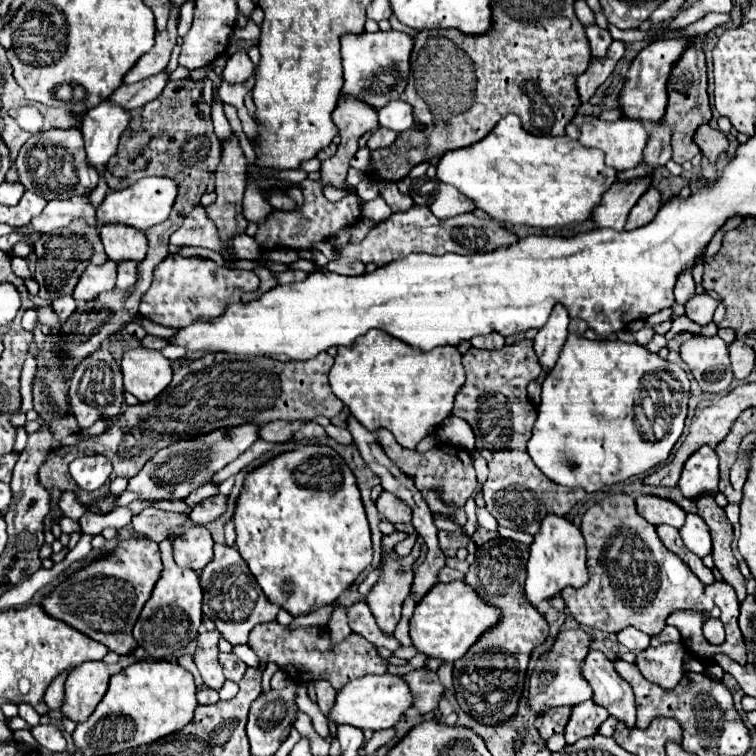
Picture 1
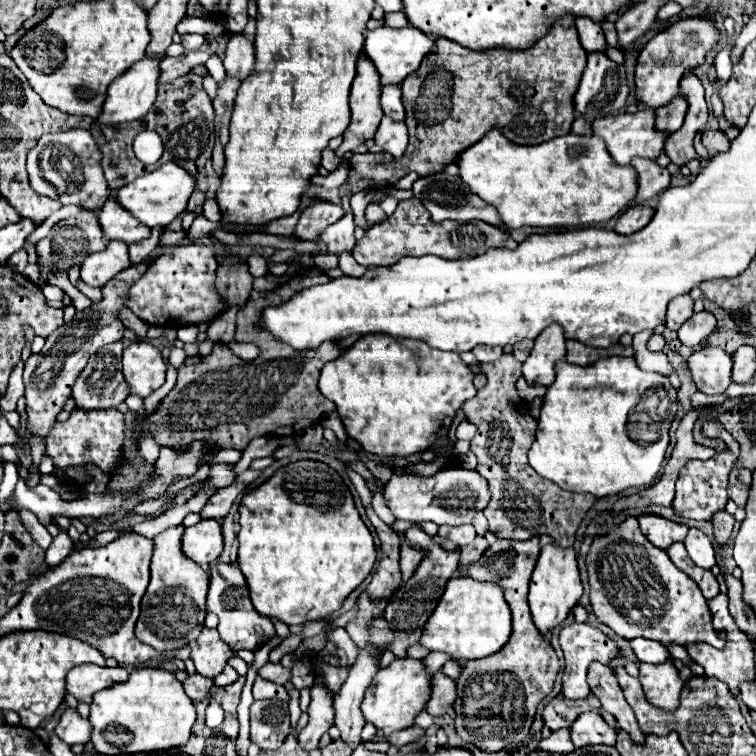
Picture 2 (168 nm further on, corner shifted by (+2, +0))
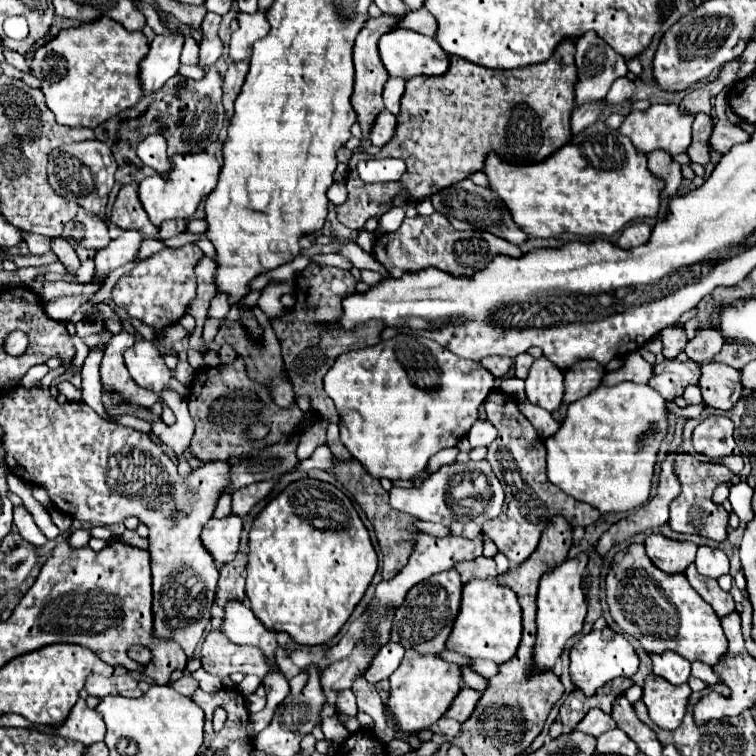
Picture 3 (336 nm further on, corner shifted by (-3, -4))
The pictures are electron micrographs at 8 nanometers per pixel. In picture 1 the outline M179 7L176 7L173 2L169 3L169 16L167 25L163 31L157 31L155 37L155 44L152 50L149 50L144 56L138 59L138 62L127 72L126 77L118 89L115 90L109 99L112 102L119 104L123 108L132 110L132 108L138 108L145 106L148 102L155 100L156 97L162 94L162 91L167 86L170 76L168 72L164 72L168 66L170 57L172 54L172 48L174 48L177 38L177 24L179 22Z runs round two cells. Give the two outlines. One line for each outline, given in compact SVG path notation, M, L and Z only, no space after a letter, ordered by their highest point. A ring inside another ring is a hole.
M173 2L169 3L169 16L167 25L163 31L157 31L155 44L152 50L149 50L144 56L138 59L138 62L127 72L124 78L124 84L134 84L149 78L158 72L162 72L168 66L177 38L177 24L179 22L179 7Z
M162 71L134 84L122 83L122 86L109 96L109 99L128 110L145 106L162 94L169 78L168 72Z

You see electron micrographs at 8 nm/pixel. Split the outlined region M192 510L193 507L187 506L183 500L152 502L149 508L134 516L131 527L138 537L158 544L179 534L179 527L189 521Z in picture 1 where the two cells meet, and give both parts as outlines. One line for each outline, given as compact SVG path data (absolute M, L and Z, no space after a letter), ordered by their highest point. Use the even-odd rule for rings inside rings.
M162 500L152 502L152 506L158 510L171 511L176 513L185 513L188 516L191 515L193 507L189 507L183 502L183 500Z
M151 505L142 510L138 516L134 516L131 527L138 534L138 537L148 538L158 544L164 539L173 538L179 534L179 527L185 525L189 519L190 516L185 513L164 512Z

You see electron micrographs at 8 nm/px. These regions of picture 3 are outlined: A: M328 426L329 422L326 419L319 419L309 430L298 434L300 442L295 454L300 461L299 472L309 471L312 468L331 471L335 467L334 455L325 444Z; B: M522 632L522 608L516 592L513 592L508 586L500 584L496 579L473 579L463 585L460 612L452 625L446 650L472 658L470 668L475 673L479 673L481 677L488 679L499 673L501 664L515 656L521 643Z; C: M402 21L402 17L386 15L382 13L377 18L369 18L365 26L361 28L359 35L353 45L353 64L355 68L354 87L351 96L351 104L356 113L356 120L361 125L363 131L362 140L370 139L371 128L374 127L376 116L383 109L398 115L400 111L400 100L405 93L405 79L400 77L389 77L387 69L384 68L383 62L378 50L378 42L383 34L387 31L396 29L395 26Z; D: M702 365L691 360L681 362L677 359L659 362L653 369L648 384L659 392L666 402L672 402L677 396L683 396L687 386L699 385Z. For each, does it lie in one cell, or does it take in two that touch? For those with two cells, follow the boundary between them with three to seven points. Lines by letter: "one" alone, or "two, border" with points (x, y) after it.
A: two, border (324, 444), (319, 445), (308, 457), (300, 461)
B: two, border (472, 659), (489, 659), (499, 665)
C: two, border (390, 77), (382, 86), (381, 98), (384, 108)
D: one

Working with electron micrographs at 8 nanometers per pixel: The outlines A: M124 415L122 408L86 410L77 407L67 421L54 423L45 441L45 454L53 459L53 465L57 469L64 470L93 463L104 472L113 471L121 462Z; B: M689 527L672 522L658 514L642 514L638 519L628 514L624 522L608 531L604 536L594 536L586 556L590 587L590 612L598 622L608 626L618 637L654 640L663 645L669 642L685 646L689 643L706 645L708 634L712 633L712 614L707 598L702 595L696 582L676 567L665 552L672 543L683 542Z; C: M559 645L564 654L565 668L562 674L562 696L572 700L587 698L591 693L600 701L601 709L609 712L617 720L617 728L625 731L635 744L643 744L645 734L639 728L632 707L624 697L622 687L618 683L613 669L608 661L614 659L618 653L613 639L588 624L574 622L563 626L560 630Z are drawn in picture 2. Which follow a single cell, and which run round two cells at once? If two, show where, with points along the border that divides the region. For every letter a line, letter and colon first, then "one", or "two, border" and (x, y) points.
A: one
B: two, border (638, 519), (637, 522), (641, 533), (655, 546), (664, 550)
C: two, border (607, 662), (594, 660), (587, 667), (586, 683), (591, 692)

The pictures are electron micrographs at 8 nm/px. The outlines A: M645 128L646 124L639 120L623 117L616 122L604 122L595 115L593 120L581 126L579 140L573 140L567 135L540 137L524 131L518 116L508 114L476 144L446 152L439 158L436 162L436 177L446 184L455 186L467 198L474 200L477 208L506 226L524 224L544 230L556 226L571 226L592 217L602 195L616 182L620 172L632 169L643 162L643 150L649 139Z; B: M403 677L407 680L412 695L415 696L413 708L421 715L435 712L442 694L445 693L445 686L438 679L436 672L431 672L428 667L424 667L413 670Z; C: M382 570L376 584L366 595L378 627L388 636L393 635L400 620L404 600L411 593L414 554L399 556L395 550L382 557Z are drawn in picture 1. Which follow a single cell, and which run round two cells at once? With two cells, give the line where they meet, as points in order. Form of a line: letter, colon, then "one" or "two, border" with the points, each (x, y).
A: two, border (578, 140), (584, 145), (597, 147), (603, 153), (605, 162), (618, 173)
B: one
C: one

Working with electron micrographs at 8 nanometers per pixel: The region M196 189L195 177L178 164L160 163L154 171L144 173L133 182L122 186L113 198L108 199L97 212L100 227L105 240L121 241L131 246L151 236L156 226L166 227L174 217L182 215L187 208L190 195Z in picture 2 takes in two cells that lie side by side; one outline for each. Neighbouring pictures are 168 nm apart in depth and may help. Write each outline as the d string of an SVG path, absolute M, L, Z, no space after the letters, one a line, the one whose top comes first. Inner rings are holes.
M167 162L158 164L154 171L144 173L133 182L122 186L113 197L131 216L154 229L156 226L166 227L174 217L182 215L194 189L195 177L190 176L185 169L179 168L178 164Z
M108 199L97 212L100 227L105 240L121 241L131 246L151 236L151 229L131 216L116 199Z

